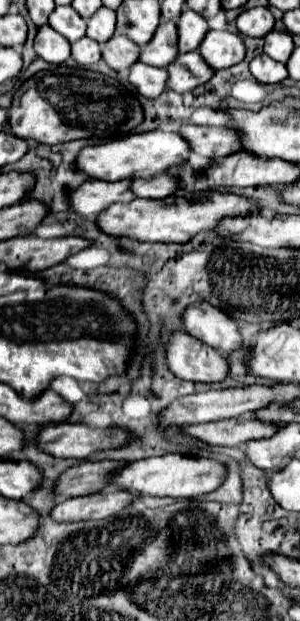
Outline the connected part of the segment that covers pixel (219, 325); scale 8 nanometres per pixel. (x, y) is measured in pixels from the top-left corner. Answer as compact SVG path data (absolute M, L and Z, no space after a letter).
M205 301L187 307L185 331L213 349L219 349L223 355L241 349L239 325L225 311Z

